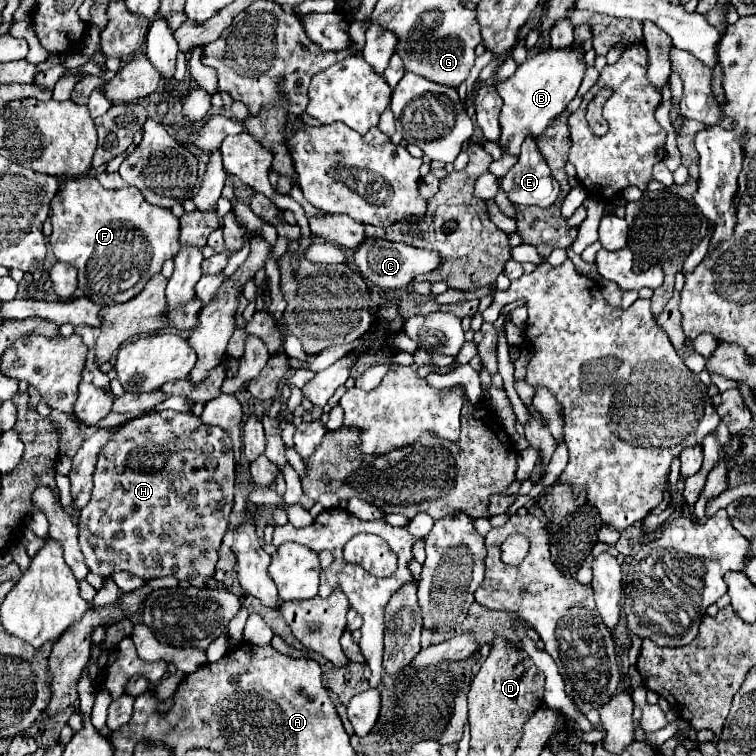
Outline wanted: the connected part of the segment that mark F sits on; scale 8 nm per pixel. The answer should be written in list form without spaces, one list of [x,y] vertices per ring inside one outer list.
[[[80,176],[78,180],[66,180],[62,190],[50,202],[52,208],[52,236],[50,248],[58,262],[66,262],[78,270],[78,288],[84,296],[98,304],[120,304],[132,300],[146,282],[162,270],[162,264],[172,258],[180,244],[180,222],[168,210],[152,206],[144,200],[142,192],[134,186],[118,190],[106,190],[94,176]]]

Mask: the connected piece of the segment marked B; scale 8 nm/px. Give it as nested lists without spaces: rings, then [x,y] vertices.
[[[574,42],[570,48],[546,48],[540,50],[532,56],[528,56],[518,70],[496,84],[496,90],[500,98],[504,100],[502,114],[500,114],[500,126],[502,126],[502,136],[500,136],[500,148],[506,150],[508,154],[518,156],[520,144],[528,134],[534,138],[542,134],[550,120],[562,112],[570,104],[570,100],[576,96],[582,78],[584,78],[584,48],[582,42]]]

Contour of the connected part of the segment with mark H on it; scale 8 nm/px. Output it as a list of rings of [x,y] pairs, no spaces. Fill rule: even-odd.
[[[162,410],[126,422],[102,448],[94,470],[92,498],[80,512],[80,546],[88,568],[104,578],[128,570],[142,580],[174,576],[188,580],[194,588],[208,588],[234,506],[234,468],[234,452],[226,432],[202,424],[194,414]]]

